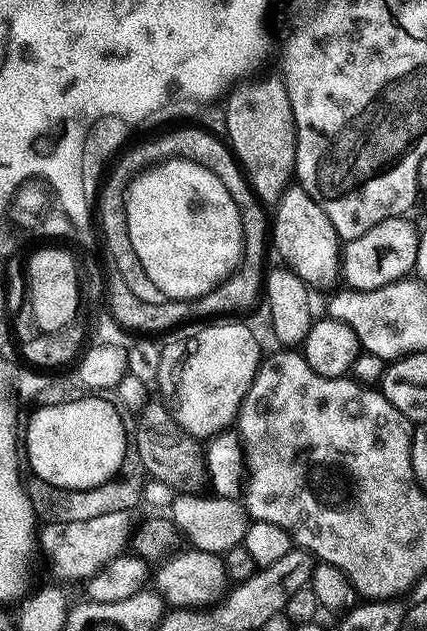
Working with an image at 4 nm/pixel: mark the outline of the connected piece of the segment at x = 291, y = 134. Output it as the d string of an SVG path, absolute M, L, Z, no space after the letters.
M280 78L267 81L250 80L248 83L241 83L228 94L229 102L223 105L225 118L227 119L227 131L225 137L227 144L233 151L234 157L245 177L249 180L250 187L255 195L266 207L276 206L277 200L290 188L295 177L297 168L297 128L291 111L291 99L285 90L285 82Z

